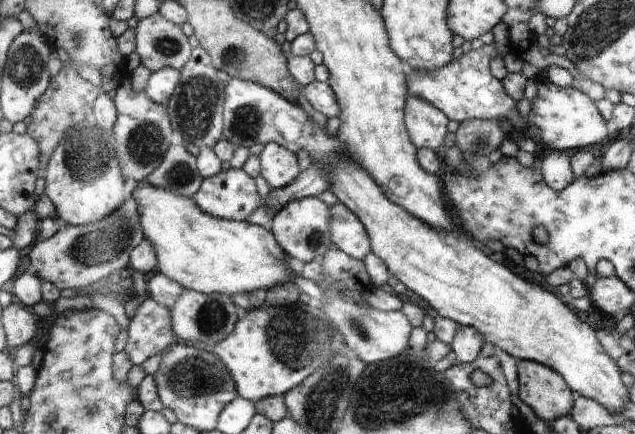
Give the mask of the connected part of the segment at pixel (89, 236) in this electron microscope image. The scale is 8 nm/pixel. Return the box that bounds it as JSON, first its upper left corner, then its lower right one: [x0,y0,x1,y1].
[28,195,146,290]

